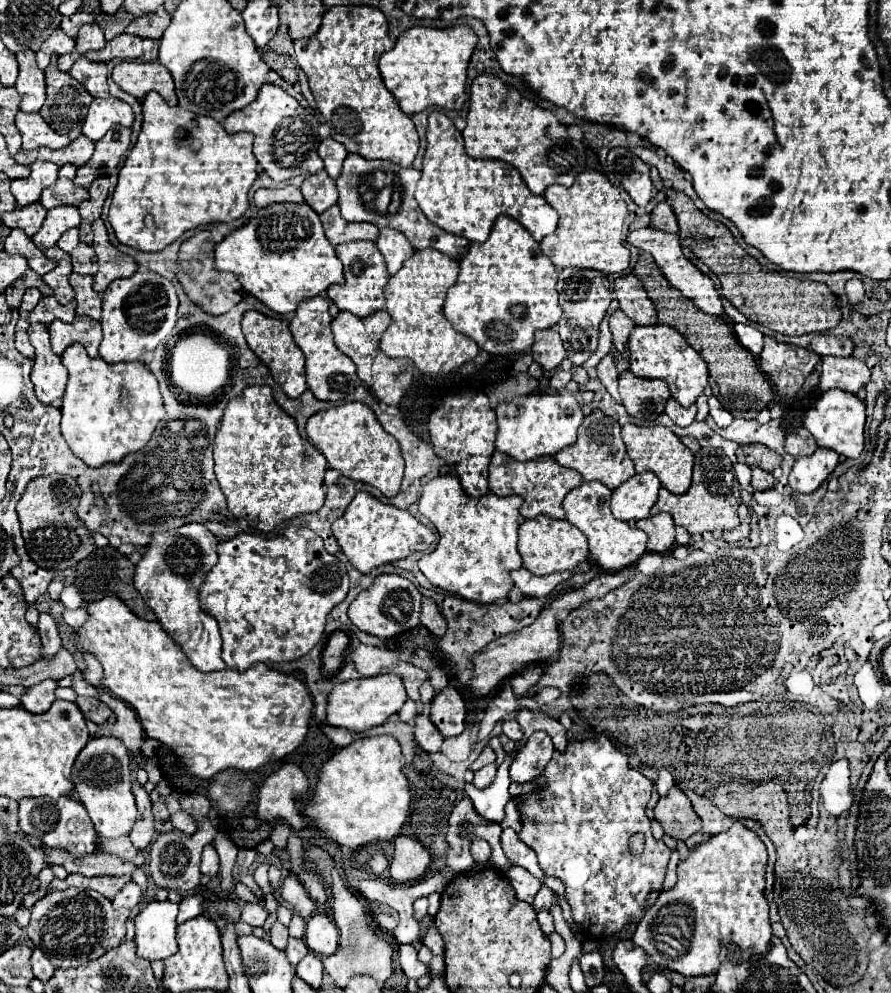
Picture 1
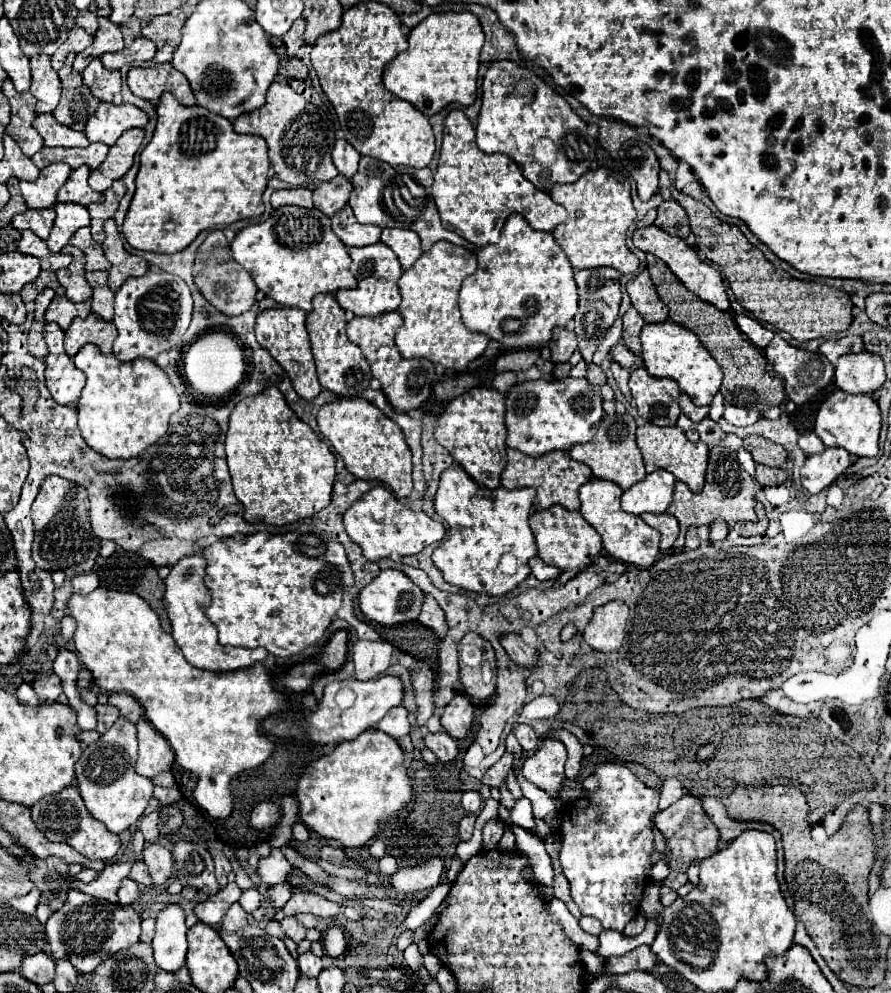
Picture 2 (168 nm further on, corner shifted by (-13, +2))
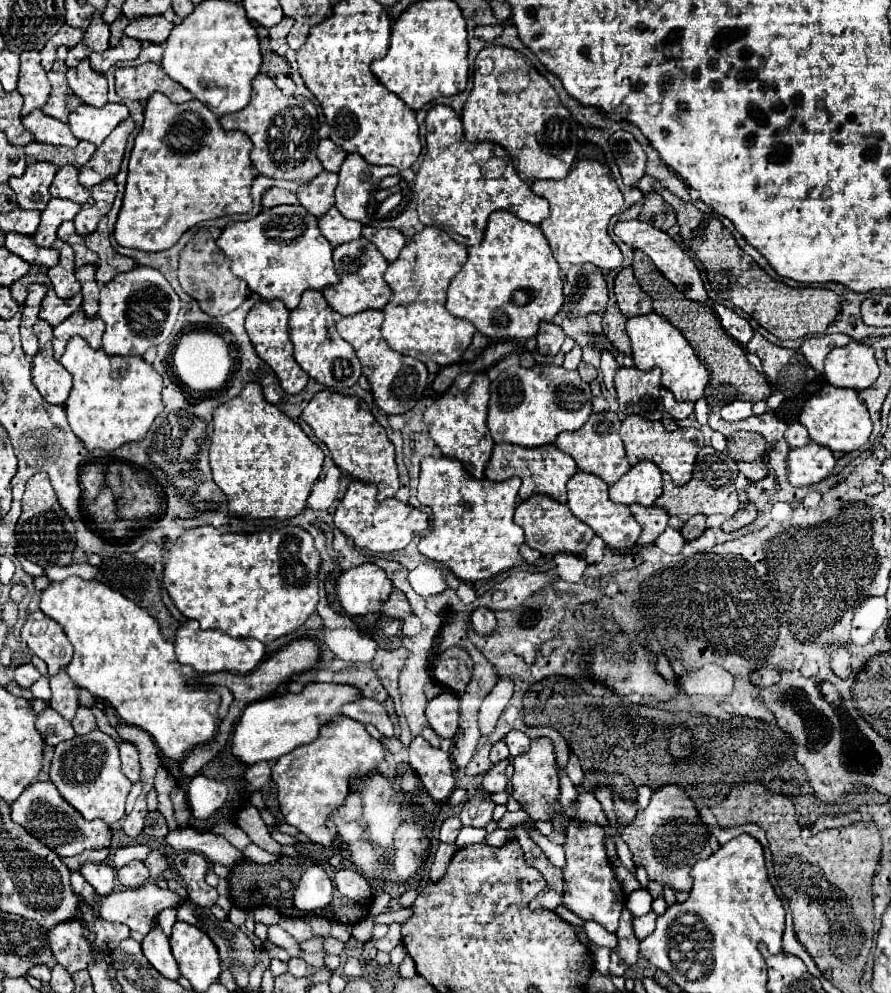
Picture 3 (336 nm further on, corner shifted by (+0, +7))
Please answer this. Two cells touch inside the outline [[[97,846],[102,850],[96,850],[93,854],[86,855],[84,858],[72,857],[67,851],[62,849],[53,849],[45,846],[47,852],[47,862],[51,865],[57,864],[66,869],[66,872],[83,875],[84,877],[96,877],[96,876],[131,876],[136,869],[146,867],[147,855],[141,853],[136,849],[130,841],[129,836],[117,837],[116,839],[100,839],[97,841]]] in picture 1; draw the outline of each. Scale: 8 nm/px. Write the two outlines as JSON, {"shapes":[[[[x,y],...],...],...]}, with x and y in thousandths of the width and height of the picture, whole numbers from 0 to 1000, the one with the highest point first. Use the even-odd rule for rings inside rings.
{"shapes":[[[[145,842],[131,843],[130,845],[112,845],[109,852],[122,861],[129,861],[137,864],[140,868],[150,869],[150,871],[164,873],[165,861],[153,855],[146,847]]],[[[51,852],[51,857],[56,873],[64,870],[72,873],[76,880],[90,880],[99,884],[108,882],[147,882],[153,875],[158,874],[158,872],[140,868],[137,864],[122,861],[114,856],[108,856],[104,860],[97,861],[94,864],[81,863],[75,857],[59,855],[54,852]]]]}

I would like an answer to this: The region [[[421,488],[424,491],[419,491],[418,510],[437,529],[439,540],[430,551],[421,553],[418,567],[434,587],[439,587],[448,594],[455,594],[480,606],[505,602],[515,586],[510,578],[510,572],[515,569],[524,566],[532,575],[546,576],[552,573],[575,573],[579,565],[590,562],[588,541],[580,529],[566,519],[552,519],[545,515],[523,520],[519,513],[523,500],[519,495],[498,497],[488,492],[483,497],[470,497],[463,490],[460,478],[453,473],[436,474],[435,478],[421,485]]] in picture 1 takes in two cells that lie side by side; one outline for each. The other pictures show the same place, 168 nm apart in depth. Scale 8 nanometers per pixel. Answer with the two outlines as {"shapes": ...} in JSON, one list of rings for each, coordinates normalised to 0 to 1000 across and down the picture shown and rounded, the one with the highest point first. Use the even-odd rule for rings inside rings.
{"shapes":[[[[488,478],[473,488],[469,514],[490,533],[493,544],[483,555],[473,557],[469,571],[487,591],[516,600],[539,610],[567,606],[578,590],[572,576],[587,571],[581,555],[586,501],[559,501],[548,495],[542,501],[524,498],[513,478]]],[[[612,519],[586,523],[582,529],[582,545],[580,549],[588,572],[602,580],[634,576],[645,577],[645,573],[650,569],[662,566],[661,549],[655,537],[641,529],[635,523],[620,523],[620,521]]]]}

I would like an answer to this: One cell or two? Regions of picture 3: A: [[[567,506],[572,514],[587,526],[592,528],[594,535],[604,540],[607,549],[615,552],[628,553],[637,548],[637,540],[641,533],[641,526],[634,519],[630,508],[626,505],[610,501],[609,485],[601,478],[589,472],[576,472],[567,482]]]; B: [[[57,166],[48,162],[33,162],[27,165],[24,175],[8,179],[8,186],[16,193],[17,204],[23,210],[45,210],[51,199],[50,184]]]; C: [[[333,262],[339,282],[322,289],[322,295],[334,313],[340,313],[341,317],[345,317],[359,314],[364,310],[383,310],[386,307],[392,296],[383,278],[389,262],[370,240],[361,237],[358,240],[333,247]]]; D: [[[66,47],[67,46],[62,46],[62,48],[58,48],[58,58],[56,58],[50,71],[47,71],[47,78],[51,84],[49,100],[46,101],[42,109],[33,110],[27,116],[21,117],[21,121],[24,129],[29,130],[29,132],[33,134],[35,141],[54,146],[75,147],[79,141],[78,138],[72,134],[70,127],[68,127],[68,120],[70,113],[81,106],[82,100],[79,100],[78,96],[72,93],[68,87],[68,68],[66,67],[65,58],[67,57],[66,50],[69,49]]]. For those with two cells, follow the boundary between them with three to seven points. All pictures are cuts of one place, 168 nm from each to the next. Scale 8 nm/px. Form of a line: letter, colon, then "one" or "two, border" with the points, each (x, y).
A: one
B: one
C: one
D: two, border (42, 109), (43, 113), (67, 123)

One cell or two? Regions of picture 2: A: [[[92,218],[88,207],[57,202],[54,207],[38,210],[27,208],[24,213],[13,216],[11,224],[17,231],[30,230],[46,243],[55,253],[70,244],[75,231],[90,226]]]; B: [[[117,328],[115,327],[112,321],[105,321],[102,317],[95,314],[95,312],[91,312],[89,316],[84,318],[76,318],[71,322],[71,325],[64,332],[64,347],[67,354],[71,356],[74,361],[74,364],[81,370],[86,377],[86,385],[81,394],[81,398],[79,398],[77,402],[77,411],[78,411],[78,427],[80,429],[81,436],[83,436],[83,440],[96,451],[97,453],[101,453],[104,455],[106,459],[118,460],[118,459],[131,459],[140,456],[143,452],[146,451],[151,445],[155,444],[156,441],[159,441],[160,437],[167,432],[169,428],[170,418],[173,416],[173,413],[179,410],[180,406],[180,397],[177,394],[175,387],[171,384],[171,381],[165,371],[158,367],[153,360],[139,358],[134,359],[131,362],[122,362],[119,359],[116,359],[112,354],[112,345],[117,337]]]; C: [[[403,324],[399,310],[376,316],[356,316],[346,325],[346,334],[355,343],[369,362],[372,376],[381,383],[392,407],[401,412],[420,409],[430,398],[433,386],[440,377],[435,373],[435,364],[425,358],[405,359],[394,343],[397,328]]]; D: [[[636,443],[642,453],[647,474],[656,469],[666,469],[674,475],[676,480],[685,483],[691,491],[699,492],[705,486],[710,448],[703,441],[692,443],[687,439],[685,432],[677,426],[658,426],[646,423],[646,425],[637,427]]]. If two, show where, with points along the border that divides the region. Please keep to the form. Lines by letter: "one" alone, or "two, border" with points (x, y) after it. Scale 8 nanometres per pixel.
A: two, border (54, 207), (55, 218), (48, 237), (45, 239)
B: two, border (111, 354), (105, 354), (95, 344), (88, 343), (71, 357)
C: one
D: one

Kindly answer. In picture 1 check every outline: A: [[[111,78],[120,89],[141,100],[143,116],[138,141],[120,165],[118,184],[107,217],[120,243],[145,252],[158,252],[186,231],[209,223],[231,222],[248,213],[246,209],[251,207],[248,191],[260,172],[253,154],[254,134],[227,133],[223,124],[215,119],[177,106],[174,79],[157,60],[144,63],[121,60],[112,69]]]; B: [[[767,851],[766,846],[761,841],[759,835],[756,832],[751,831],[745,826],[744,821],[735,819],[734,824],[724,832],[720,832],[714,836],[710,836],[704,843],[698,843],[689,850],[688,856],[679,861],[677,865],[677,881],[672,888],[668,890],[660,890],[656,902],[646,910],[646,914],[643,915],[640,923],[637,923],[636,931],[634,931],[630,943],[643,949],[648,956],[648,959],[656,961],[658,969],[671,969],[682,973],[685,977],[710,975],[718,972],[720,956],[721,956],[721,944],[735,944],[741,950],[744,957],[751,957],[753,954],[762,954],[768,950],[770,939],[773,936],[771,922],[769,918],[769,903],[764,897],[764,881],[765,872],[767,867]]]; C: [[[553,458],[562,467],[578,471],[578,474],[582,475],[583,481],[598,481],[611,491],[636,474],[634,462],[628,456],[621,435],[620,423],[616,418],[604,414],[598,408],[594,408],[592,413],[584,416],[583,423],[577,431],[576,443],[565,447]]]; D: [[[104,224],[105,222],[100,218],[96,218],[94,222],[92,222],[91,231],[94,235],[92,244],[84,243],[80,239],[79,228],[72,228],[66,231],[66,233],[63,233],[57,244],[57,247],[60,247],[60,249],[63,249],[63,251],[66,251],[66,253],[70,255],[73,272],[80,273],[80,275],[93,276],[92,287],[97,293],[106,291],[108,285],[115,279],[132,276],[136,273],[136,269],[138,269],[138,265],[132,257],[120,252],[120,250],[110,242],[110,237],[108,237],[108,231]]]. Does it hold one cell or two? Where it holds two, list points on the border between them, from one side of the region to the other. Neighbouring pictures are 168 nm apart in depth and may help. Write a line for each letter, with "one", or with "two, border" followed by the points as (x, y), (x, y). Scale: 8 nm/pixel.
A: two, border (142, 100), (150, 90), (154, 90), (169, 105), (176, 106)
B: one
C: one
D: two, border (91, 244), (98, 265), (93, 276)

